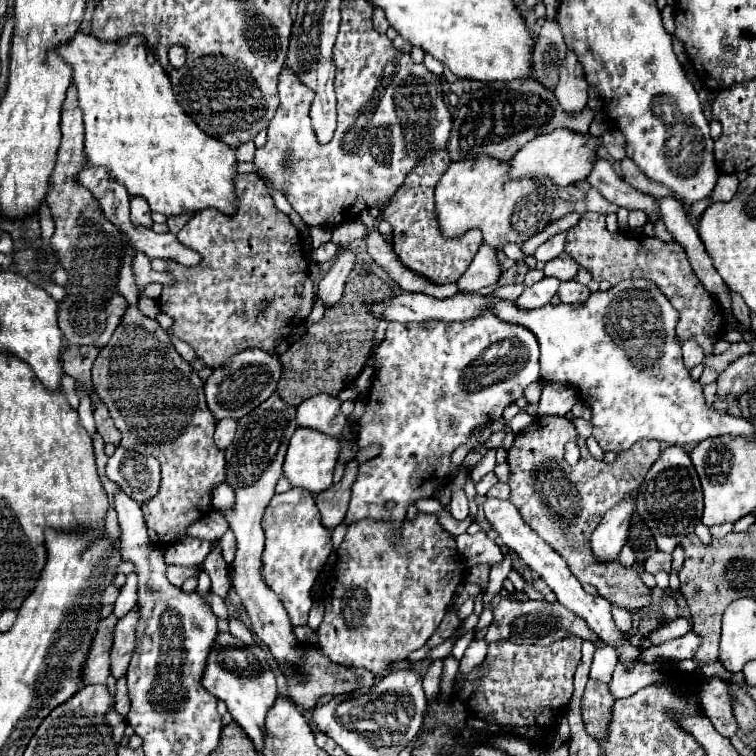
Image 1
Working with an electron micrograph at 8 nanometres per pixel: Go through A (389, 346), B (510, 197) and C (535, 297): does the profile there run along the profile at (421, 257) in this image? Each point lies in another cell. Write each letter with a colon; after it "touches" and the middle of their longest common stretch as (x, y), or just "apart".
A: apart
B: touches (437, 217)
C: apart

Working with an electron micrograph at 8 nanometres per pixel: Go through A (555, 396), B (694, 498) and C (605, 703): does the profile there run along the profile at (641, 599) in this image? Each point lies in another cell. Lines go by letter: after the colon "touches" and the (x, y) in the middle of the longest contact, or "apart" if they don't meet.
A: touches (553, 415)
B: touches (647, 471)
C: apart

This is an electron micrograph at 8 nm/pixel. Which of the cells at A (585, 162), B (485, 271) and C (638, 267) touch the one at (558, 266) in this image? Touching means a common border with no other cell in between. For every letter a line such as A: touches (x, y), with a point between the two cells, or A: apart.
A: apart
B: apart
C: touches (573, 258)

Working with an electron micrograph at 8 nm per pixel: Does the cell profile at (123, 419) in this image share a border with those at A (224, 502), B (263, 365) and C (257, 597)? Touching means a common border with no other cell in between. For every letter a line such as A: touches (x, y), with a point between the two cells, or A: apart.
A: touches (211, 493)
B: touches (206, 403)
C: touches (225, 465)

